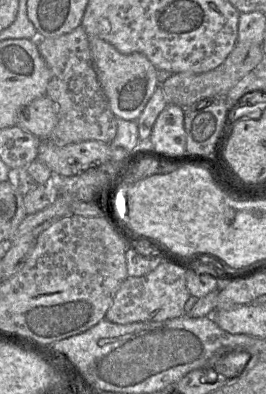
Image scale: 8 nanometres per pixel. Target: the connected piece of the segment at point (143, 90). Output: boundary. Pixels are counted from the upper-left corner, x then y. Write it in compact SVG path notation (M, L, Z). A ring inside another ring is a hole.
M90 38L90 47L99 83L113 114L128 121L136 121L158 87L158 70L145 55L122 54L100 38Z

